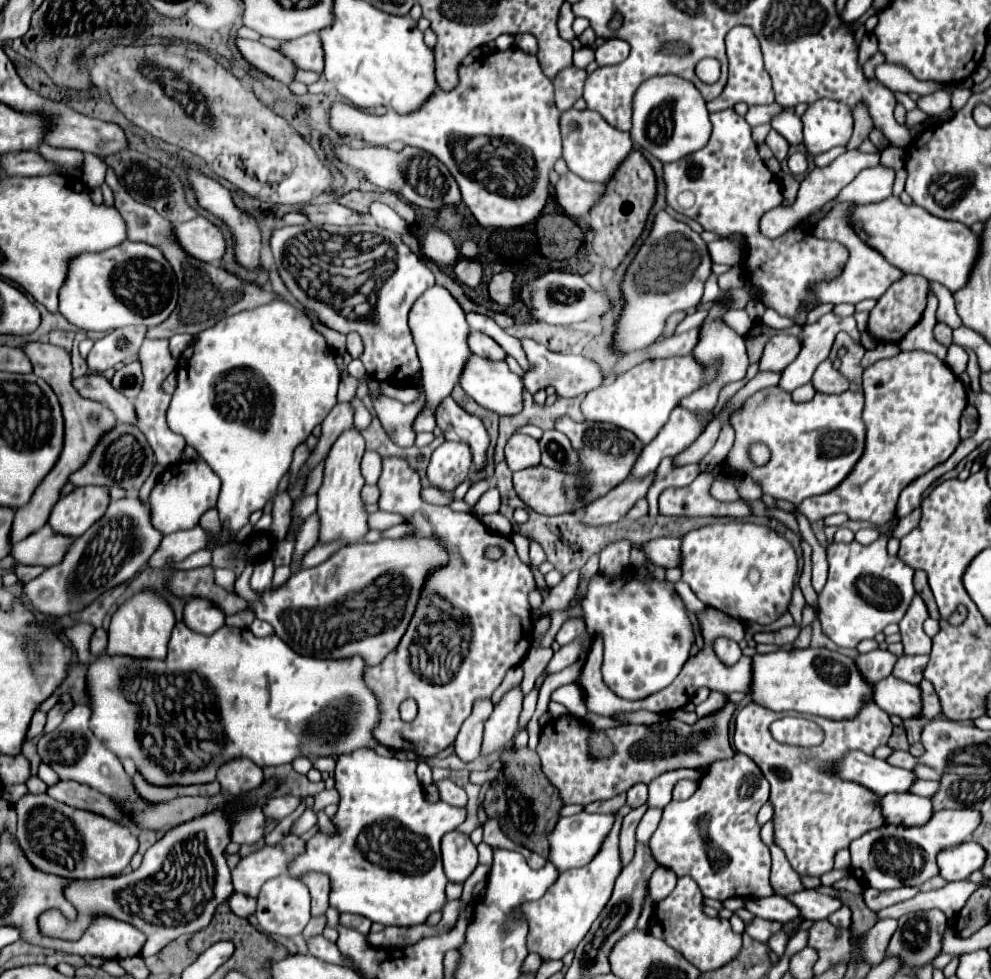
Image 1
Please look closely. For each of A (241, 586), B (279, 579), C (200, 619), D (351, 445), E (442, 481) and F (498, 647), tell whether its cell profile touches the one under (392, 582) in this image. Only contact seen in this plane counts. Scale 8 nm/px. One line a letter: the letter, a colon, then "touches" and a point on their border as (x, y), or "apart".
A: touches (246, 599)
B: touches (280, 585)
C: touches (210, 599)
D: touches (353, 544)
E: apart
F: touches (421, 595)

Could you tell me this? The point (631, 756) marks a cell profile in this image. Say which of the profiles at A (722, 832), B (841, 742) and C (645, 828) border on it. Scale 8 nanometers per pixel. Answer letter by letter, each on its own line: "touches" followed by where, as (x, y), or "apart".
A: touches (722, 759)
B: touches (732, 745)
C: apart

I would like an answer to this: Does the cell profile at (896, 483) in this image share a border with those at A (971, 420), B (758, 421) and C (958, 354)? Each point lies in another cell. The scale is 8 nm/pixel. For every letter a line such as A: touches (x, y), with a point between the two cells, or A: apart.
A: touches (959, 420)
B: touches (856, 463)
C: touches (950, 369)

